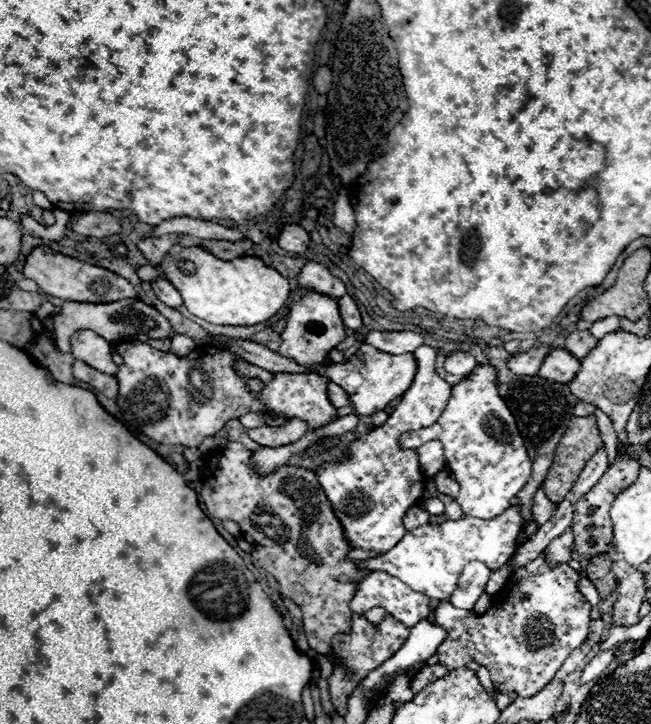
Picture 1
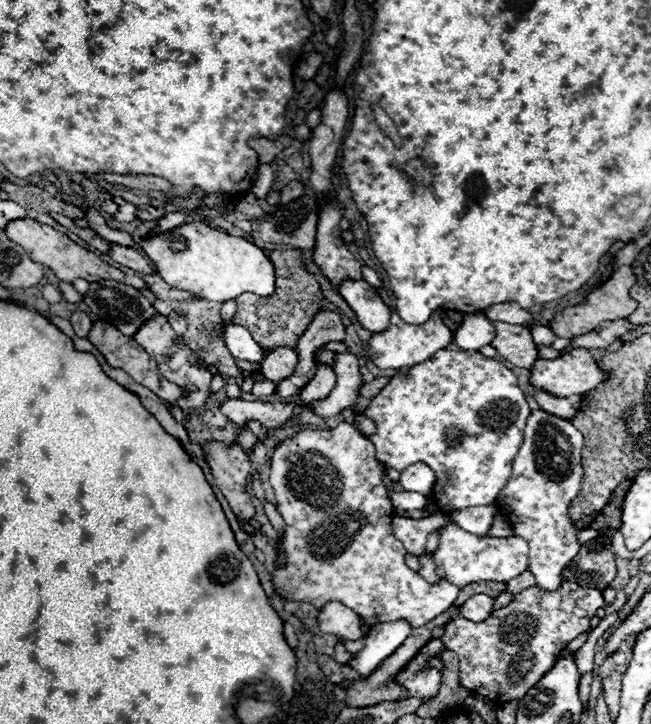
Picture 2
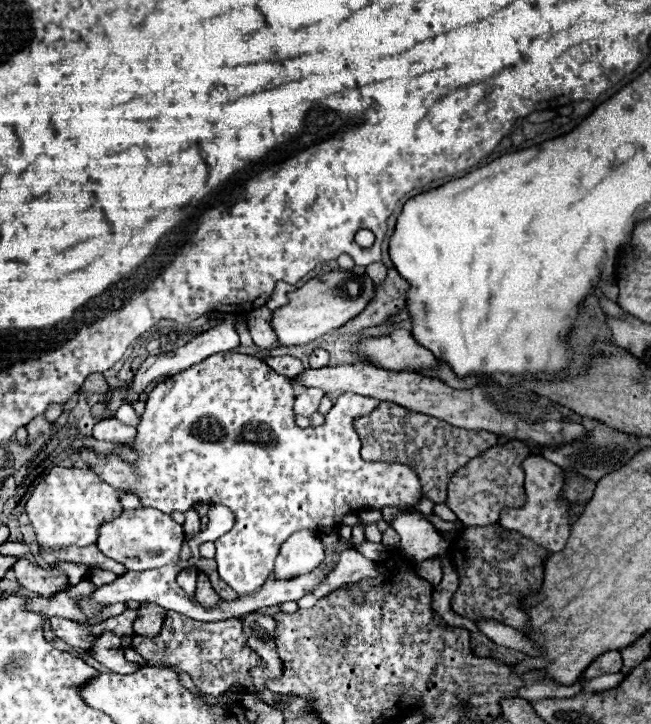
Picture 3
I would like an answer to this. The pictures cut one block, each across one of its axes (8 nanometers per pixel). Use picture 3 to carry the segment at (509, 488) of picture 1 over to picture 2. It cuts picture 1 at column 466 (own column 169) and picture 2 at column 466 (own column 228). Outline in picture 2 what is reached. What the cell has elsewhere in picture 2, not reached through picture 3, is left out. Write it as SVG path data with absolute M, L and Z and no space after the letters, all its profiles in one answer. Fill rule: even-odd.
M444 350L436 352L436 356L424 364L412 366L408 374L394 376L388 386L374 396L364 414L378 426L378 432L368 436L372 444L376 444L376 458L386 468L396 468L400 472L416 462L428 464L436 472L432 498L442 514L452 516L470 506L496 502L498 492L512 476L512 464L522 446L522 430L530 416L530 408L524 392L518 388L514 372L502 362L486 358L480 352ZM448 520L440 530L438 548L434 552L434 562L444 570L444 578L456 588L464 588L474 582L492 580L492 582L508 582L522 574L528 568L528 543L519 536L496 538L487 535L466 534L466 530L458 528L452 520Z

